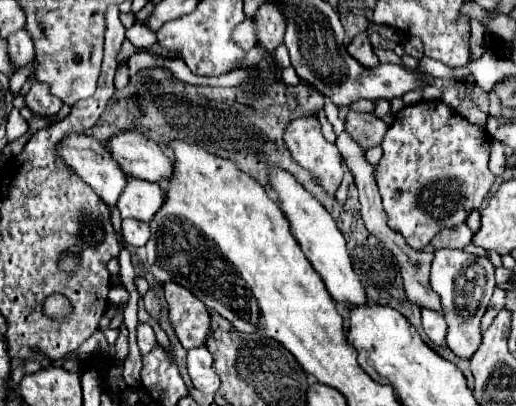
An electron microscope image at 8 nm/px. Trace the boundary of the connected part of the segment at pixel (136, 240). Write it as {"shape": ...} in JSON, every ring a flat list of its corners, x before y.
{"shape":[[134,218,122,220,122,236,124,236,124,242,128,246,140,248,150,238,150,226,146,222,140,222,140,220,134,220]]}

